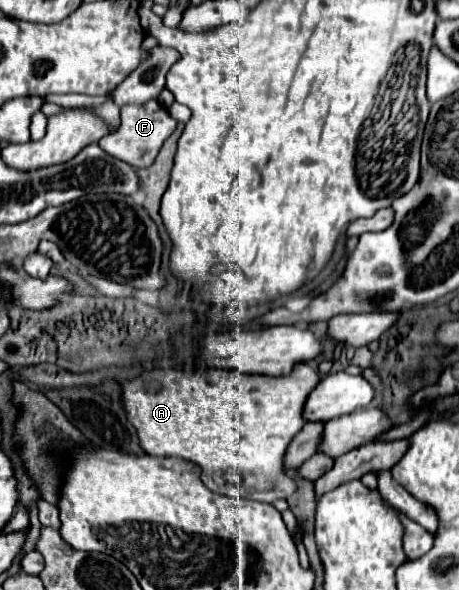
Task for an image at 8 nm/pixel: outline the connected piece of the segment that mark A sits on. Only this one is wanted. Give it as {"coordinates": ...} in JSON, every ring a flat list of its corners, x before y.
{"coordinates":[[302,363,290,375,246,375,238,371,210,369,184,372,176,369,154,369,124,383,124,407,130,423,138,429,142,449,156,457,182,457,202,467,202,481,208,489,244,497,260,503,288,499,298,491,294,477,286,473,286,451,296,433,308,423,304,419,304,403,312,389,320,383,320,375]]}

